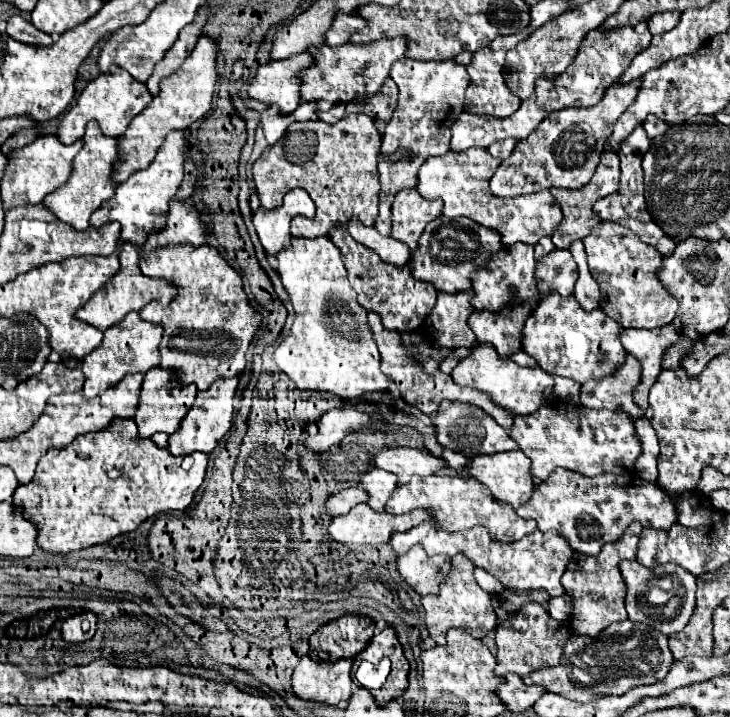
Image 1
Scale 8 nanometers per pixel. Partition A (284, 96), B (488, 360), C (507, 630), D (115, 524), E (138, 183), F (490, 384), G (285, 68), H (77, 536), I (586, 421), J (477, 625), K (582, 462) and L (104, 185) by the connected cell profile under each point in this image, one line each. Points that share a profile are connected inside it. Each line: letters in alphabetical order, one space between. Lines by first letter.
A G
B F
C
D H
E
I K
J
L

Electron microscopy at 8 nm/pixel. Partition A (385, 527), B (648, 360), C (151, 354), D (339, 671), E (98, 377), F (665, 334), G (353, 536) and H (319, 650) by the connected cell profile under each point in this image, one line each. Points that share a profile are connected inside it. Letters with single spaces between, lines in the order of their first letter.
A G
B F
C E
D
H

